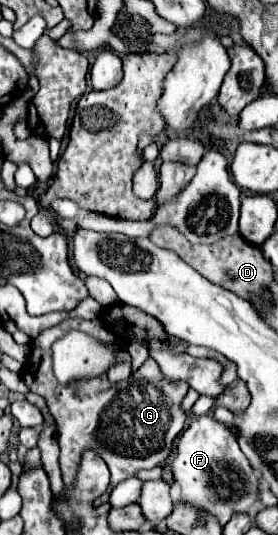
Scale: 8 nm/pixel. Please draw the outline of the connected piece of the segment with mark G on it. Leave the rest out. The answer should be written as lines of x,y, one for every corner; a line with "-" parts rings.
65,319
63,323
43,331
37,339
31,341
31,353
21,371
21,377
29,387
29,391
41,395
47,401
49,413
57,423
57,443
61,447
59,465
61,465
65,485
73,483
73,477
77,473
77,463
85,449
93,449
103,457
103,461
111,471
111,485
99,499
93,502
93,507
99,507
105,501
109,501
111,489
119,481
133,477
135,471
139,469
153,469
169,457
173,439
185,427
187,415
181,409
181,401
189,391
189,383
167,379
161,373
159,365
149,357
135,373
131,373
131,377
119,383
111,383
103,373
99,377
93,377
91,381
73,381
61,385
53,375
51,345
73,329
91,333
91,337
99,339
101,343
115,341
115,333
111,333
101,319
93,319
93,321

